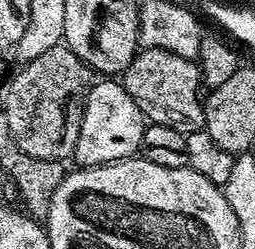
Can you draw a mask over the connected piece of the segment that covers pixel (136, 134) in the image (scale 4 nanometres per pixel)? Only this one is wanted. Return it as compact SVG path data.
M97 81L86 100L74 155L75 165L80 168L104 166L107 162L120 162L123 158L133 157L140 149L145 125L144 113L140 111L138 104L134 104L134 100L125 92L119 81Z

